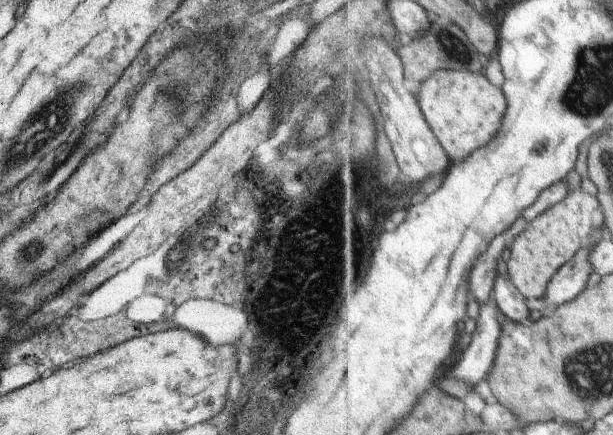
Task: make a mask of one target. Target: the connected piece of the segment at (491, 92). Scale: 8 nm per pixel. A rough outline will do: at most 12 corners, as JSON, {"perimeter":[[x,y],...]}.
{"perimeter":[[435,71],[418,105],[451,159],[502,127],[507,99],[485,75]]}

